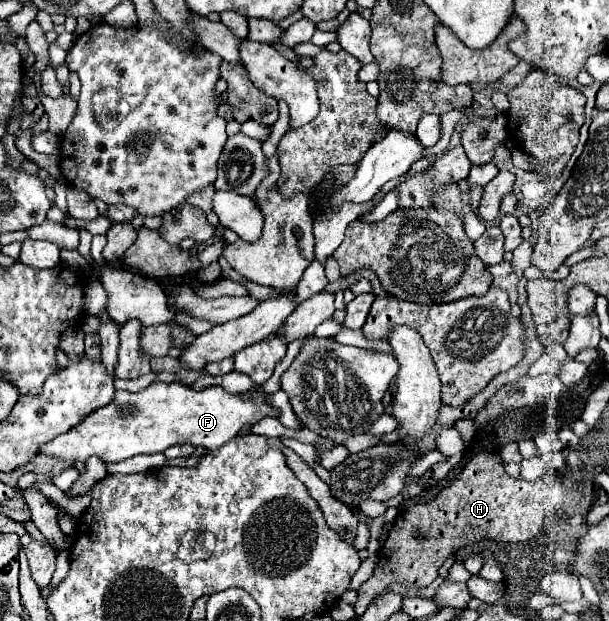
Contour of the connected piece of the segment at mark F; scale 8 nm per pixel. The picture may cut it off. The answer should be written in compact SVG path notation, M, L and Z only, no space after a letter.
M152 383L140 393L116 393L112 403L96 409L78 427L70 429L66 435L58 435L40 451L68 461L80 459L82 463L92 455L116 463L134 455L164 453L168 447L184 443L210 451L264 417L280 417L280 411L266 401L266 393L262 391L240 397L226 393L222 387L194 391L182 383Z

